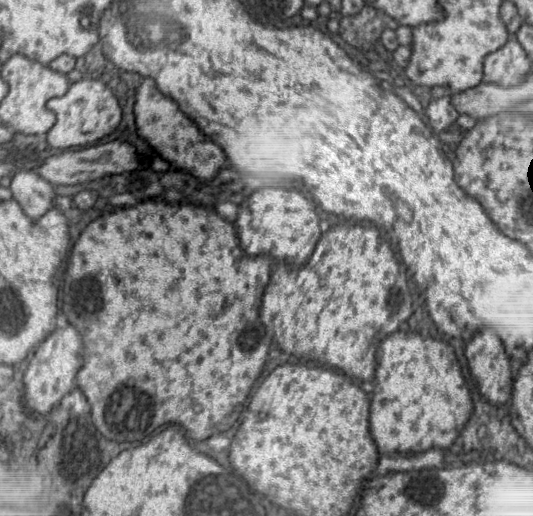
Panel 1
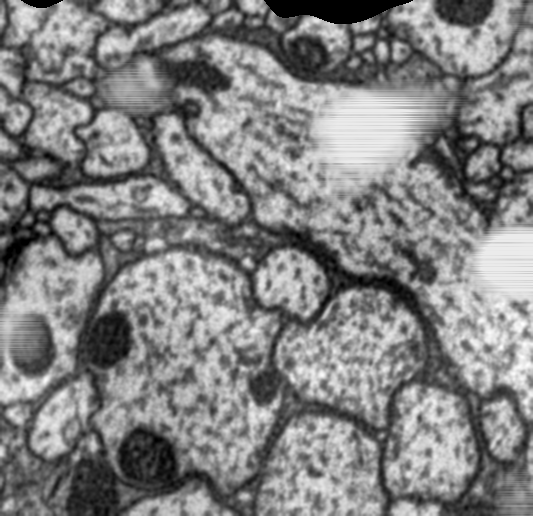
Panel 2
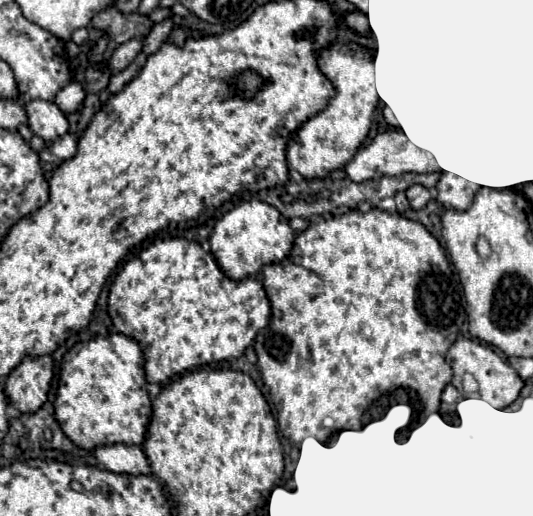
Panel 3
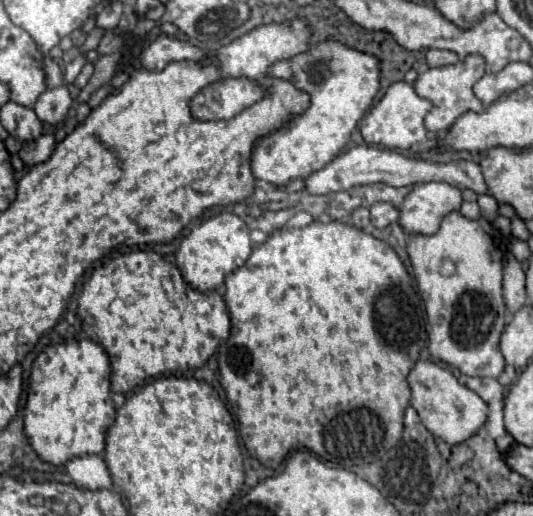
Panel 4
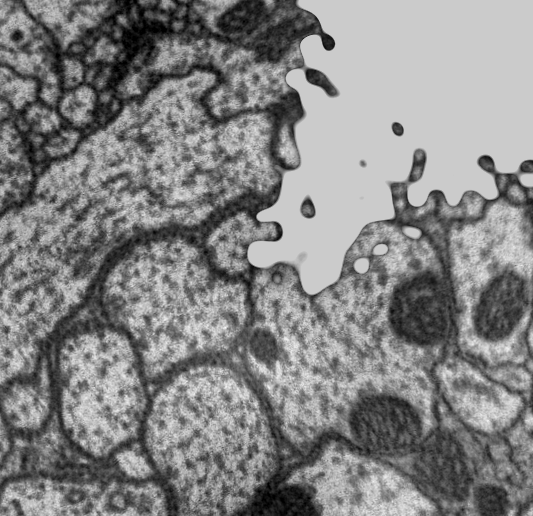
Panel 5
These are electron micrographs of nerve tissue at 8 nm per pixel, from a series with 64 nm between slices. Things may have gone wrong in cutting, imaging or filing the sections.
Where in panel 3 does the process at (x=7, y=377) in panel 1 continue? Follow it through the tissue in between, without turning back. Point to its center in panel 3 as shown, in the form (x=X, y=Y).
(x=527, y=367)

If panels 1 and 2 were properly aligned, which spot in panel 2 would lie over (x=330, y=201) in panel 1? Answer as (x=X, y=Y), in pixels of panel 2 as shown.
(x=340, y=261)

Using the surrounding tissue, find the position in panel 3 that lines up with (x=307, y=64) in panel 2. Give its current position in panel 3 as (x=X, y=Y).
(x=222, y=14)

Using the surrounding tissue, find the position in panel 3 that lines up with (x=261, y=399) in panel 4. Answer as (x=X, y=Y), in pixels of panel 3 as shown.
(x=300, y=387)

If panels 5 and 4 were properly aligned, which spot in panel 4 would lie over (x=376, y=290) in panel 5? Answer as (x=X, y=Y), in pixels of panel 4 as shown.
(x=354, y=301)

